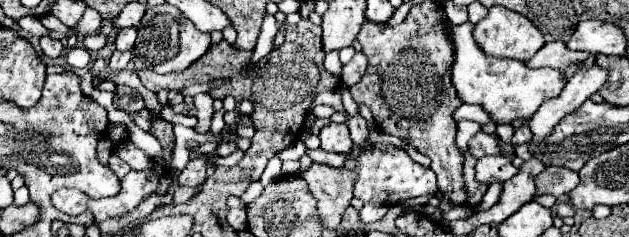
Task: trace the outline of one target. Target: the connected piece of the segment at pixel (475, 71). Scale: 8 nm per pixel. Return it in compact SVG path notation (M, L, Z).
M446 20L444 30L454 46L454 64L450 74L460 100L464 100L466 104L480 104L498 124L510 124L514 118L530 120L532 114L540 108L540 104L558 96L566 84L564 74L556 72L554 68L532 70L520 60L484 54L484 50L480 50L472 36L472 22L452 24L450 20Z

